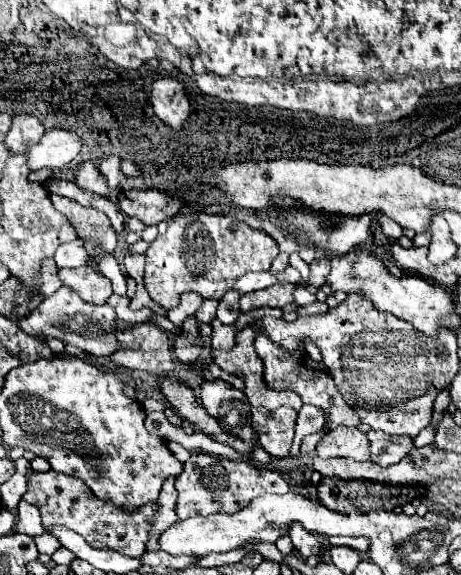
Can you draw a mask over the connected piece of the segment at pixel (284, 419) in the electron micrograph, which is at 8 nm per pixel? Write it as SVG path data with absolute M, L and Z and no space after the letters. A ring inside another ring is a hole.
M251 407L251 427L257 435L257 443L273 457L281 459L289 455L295 435L297 411L279 407L277 411L265 411L265 407Z

